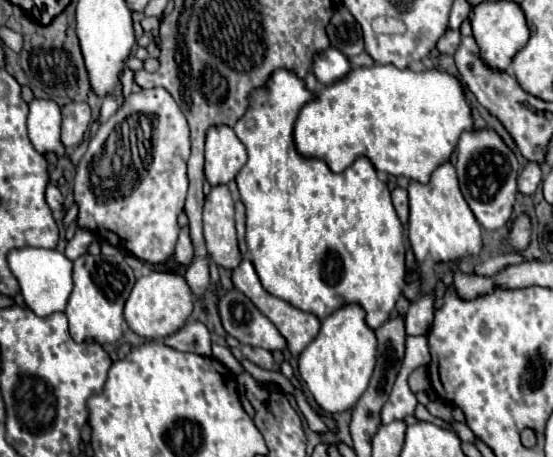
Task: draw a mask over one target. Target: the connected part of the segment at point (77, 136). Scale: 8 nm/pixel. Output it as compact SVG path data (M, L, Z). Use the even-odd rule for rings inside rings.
M69 102L63 106L63 126L61 140L65 146L77 146L83 142L83 136L91 122L91 110L85 102Z

